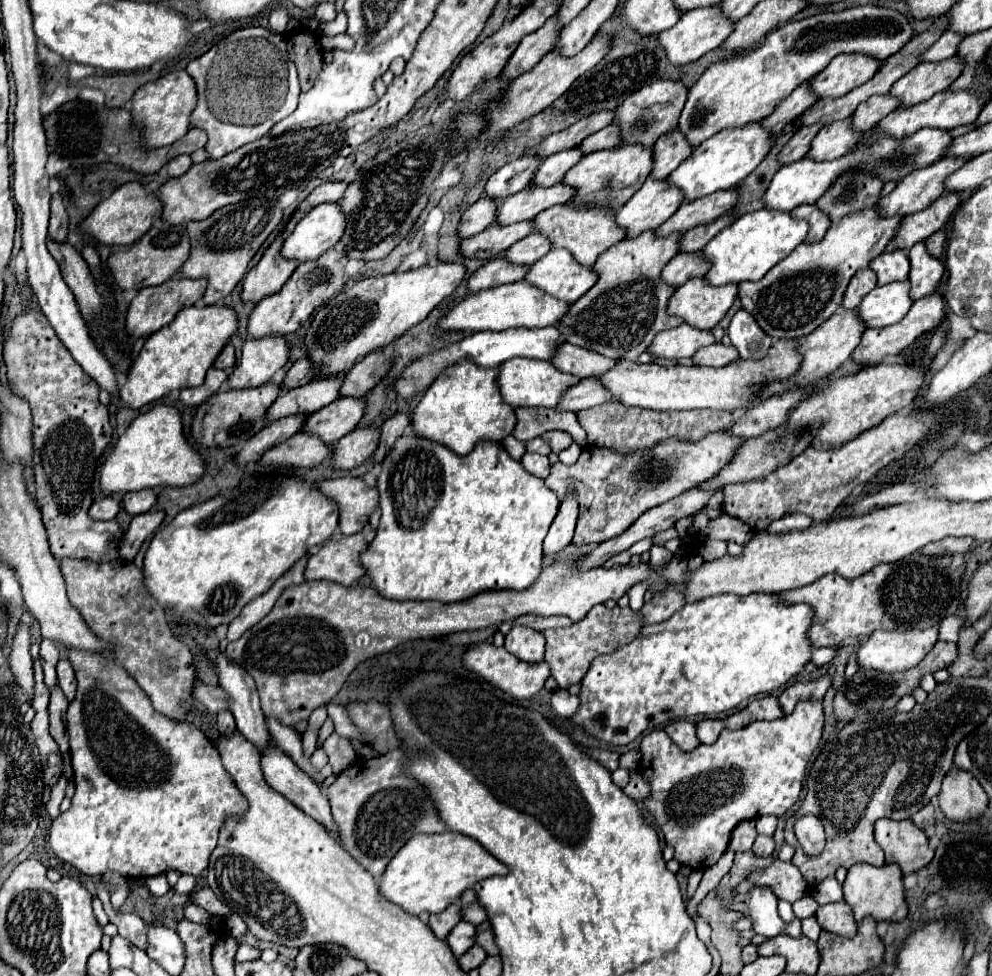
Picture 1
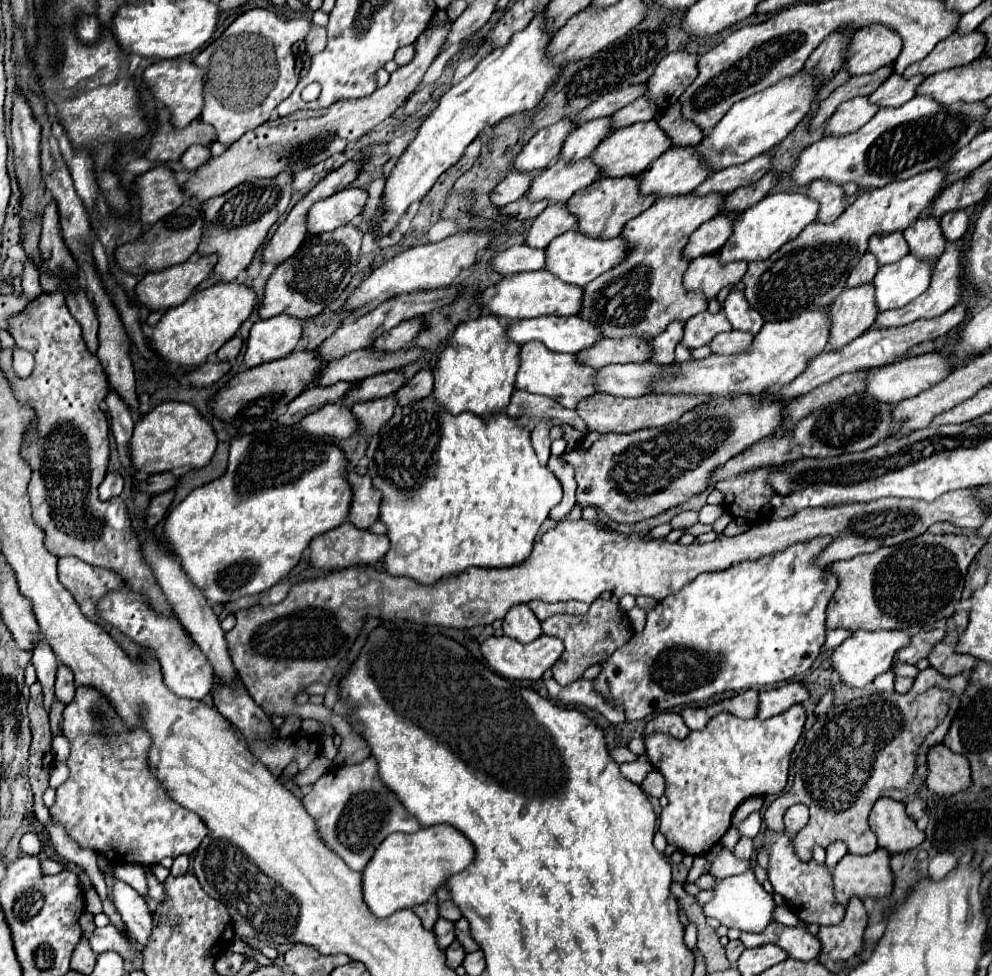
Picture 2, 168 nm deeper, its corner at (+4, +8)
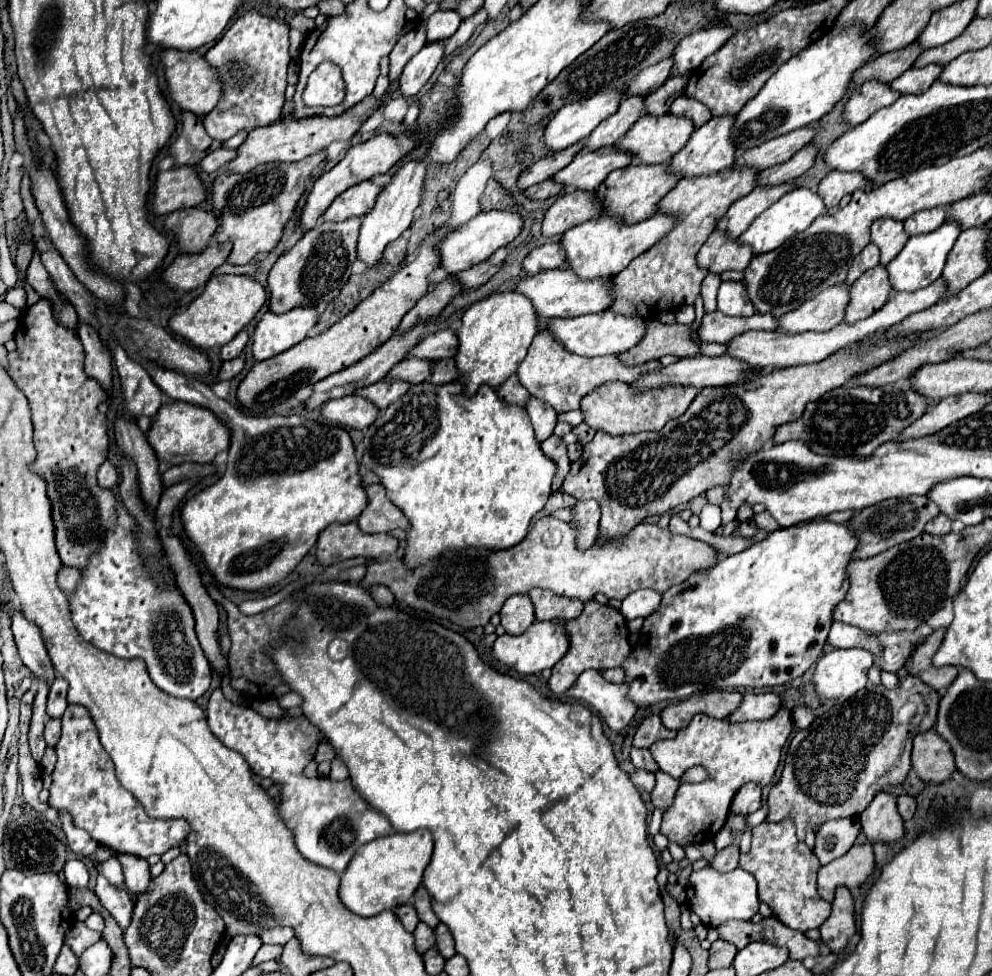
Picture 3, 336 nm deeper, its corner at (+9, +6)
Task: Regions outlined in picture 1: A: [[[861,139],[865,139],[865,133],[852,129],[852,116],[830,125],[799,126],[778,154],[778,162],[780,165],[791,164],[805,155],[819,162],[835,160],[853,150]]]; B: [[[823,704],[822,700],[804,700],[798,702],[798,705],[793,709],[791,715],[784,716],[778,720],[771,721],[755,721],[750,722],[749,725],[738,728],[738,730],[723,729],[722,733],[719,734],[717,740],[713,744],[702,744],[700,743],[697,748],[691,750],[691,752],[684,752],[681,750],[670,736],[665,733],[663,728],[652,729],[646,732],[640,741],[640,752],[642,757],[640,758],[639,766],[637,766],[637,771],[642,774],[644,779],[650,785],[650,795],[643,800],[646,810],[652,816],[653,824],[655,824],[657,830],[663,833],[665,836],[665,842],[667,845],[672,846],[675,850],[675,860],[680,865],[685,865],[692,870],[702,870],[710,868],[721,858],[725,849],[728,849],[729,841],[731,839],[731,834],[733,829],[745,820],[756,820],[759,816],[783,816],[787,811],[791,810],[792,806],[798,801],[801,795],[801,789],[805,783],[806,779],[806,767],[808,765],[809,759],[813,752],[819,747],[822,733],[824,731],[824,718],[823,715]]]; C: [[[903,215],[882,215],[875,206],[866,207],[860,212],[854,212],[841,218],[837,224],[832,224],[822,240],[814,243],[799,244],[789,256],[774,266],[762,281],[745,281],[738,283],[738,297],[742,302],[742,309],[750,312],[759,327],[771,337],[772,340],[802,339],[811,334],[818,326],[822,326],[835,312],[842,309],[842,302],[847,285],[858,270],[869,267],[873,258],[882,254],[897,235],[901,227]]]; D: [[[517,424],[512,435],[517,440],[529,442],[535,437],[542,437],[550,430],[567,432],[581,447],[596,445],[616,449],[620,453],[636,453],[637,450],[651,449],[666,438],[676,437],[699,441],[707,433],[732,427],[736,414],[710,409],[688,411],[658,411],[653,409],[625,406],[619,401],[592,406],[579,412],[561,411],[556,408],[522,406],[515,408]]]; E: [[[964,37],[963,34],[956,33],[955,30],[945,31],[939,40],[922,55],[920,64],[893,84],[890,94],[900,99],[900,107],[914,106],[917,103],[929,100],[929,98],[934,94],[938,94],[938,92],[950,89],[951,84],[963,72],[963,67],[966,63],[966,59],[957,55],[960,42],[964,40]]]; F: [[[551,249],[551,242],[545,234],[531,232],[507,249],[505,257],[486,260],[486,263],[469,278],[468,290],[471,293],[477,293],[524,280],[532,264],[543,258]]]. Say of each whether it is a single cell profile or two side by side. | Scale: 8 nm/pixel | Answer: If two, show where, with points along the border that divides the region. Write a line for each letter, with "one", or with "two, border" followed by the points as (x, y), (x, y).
A: two, border (822, 125), (811, 140), (808, 154)
B: one
C: one
D: two, border (576, 413), (578, 423), (586, 434), (589, 443)
E: two, border (956, 55), (940, 61), (921, 61)
F: two, border (505, 256), (513, 264), (530, 266)

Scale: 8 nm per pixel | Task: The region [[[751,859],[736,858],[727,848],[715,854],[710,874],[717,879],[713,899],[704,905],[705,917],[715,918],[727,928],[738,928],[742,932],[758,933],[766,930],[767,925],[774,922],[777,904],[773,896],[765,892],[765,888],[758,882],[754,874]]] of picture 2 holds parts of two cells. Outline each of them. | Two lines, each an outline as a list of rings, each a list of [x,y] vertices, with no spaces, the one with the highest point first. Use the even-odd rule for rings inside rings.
[[[724,847],[715,854],[710,874],[717,880],[737,876],[744,874],[746,870],[753,866],[753,863],[751,859],[736,858],[734,854]]]
[[[753,866],[744,874],[718,879],[712,890],[713,899],[704,905],[705,917],[715,918],[727,928],[738,928],[742,932],[758,933],[766,930],[767,925],[774,922],[774,913],[777,904],[773,902],[773,896],[765,892],[765,888],[755,877]]]

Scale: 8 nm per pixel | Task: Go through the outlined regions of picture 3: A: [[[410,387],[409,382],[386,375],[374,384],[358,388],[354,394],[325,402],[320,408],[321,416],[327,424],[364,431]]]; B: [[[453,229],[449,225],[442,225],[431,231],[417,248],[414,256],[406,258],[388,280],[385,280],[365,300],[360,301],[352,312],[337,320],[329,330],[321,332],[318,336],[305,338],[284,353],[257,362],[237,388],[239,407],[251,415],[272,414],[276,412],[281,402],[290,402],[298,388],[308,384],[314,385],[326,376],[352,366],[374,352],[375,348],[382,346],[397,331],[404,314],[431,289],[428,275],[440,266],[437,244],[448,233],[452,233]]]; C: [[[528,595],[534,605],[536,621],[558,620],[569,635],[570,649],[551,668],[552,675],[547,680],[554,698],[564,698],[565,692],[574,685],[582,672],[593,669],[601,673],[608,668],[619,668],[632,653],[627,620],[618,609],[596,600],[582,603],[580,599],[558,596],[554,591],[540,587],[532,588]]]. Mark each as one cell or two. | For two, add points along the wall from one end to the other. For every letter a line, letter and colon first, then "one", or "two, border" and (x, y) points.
A: two, border (354, 393), (368, 397), (381, 410)
B: one
C: two, border (584, 603), (581, 612), (577, 616), (572, 619), (563, 619), (560, 622)

